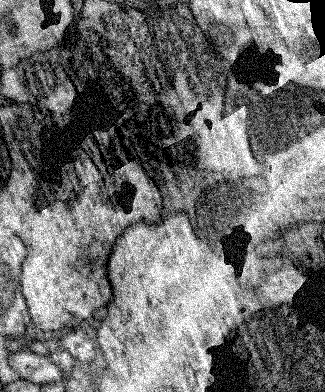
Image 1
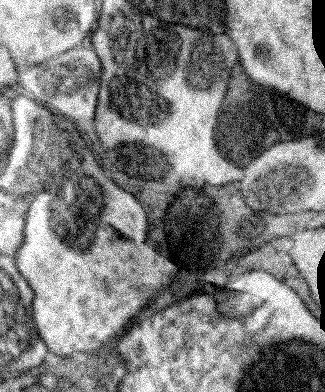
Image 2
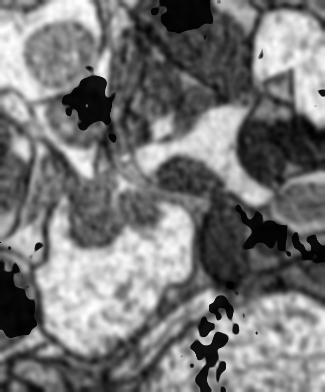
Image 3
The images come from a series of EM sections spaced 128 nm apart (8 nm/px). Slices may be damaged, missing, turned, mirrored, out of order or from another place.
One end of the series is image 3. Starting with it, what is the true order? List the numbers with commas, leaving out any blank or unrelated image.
3, 2, 1

